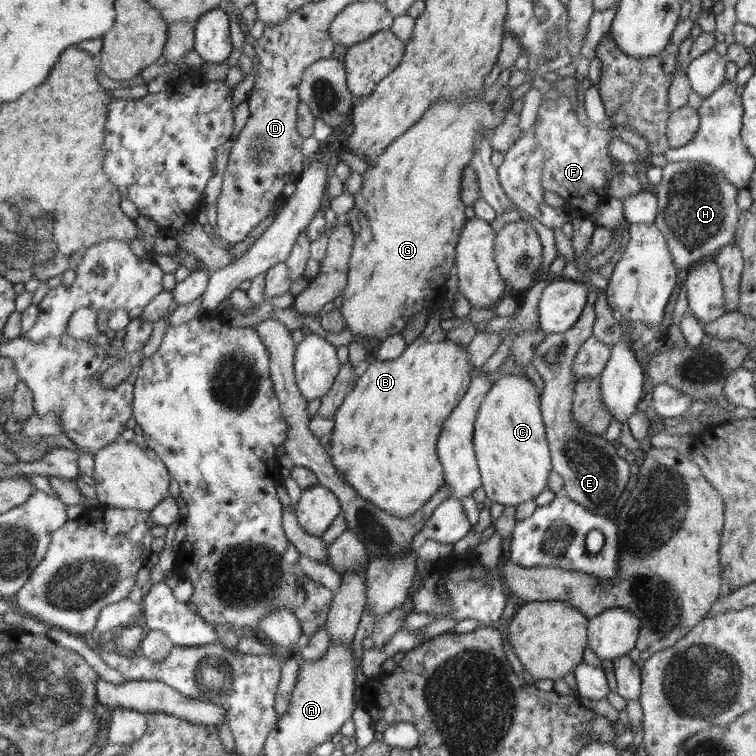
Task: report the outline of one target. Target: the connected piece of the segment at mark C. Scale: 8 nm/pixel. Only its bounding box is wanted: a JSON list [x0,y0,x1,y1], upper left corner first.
[473,375,553,507]

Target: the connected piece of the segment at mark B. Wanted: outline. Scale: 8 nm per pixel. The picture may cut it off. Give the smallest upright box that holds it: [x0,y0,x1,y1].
[332,311,473,518]

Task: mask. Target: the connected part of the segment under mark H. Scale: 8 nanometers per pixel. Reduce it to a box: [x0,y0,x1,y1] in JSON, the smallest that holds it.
[653,161,741,268]

